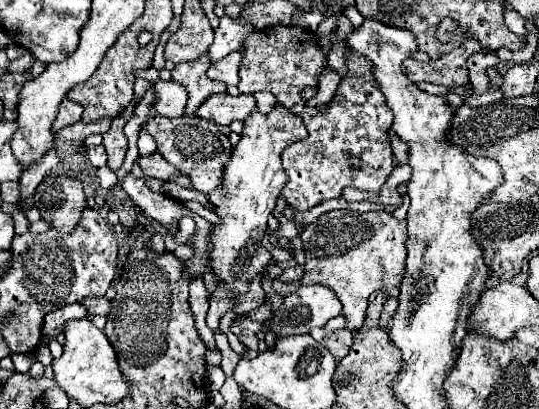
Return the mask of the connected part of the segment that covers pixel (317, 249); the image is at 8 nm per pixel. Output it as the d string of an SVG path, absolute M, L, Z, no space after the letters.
M350 208L330 210L318 220L308 224L302 232L302 244L306 252L304 278L300 284L326 284L336 292L348 318L348 328L358 330L366 318L368 296L380 288L388 292L388 302L384 304L380 324L386 326L398 310L400 278L404 278L404 260L408 256L408 228L406 220L398 220L392 212L356 212Z

